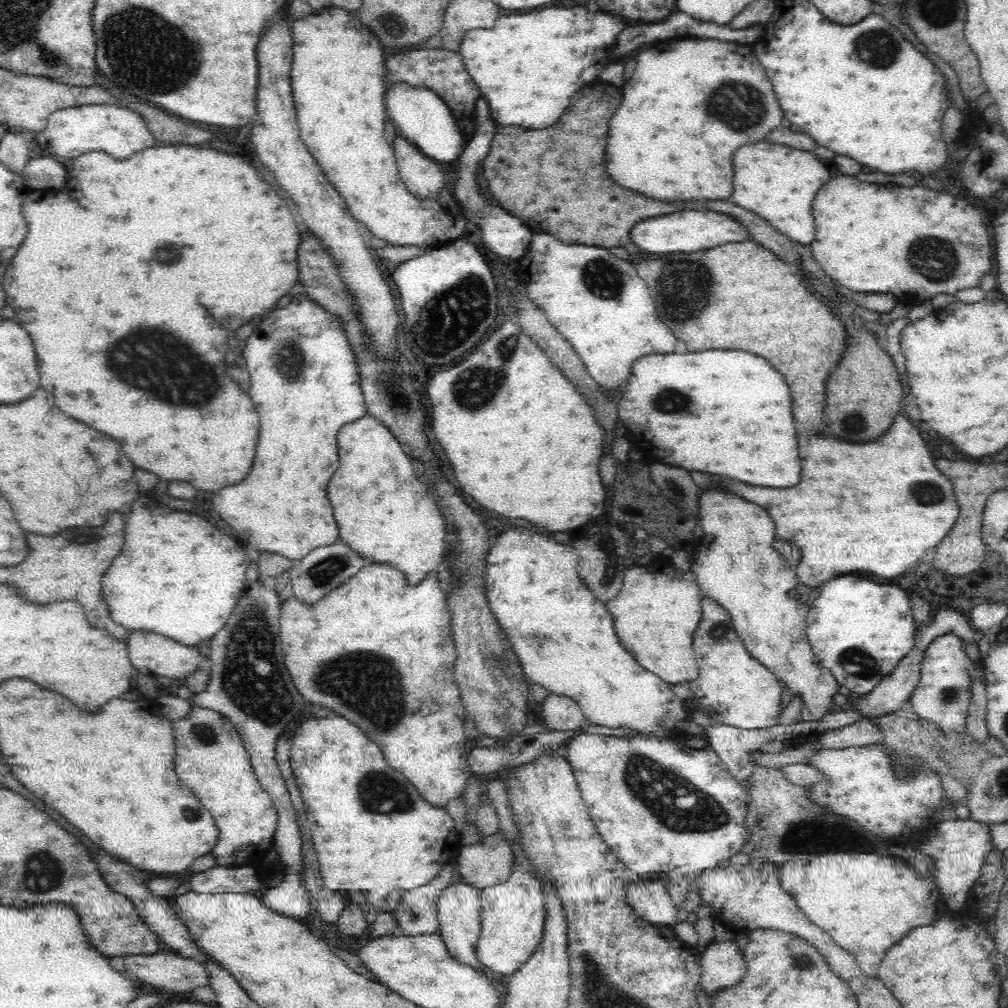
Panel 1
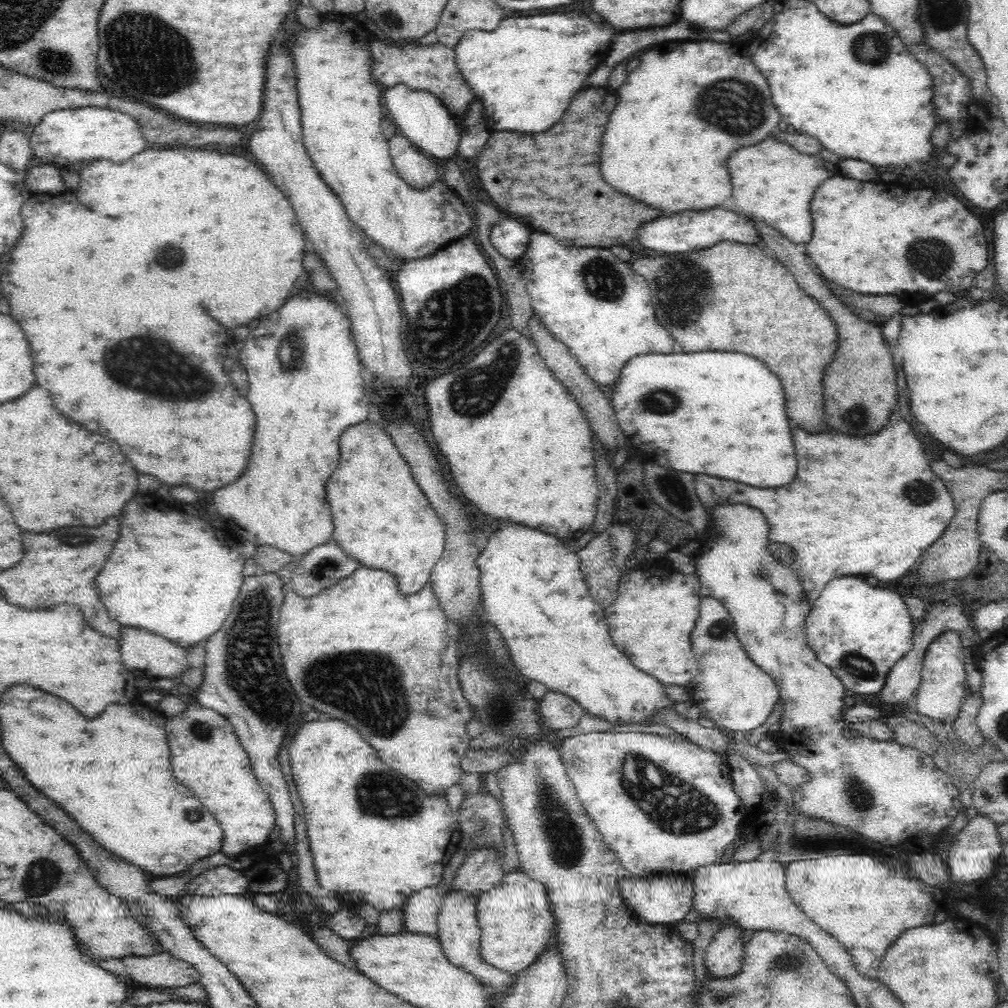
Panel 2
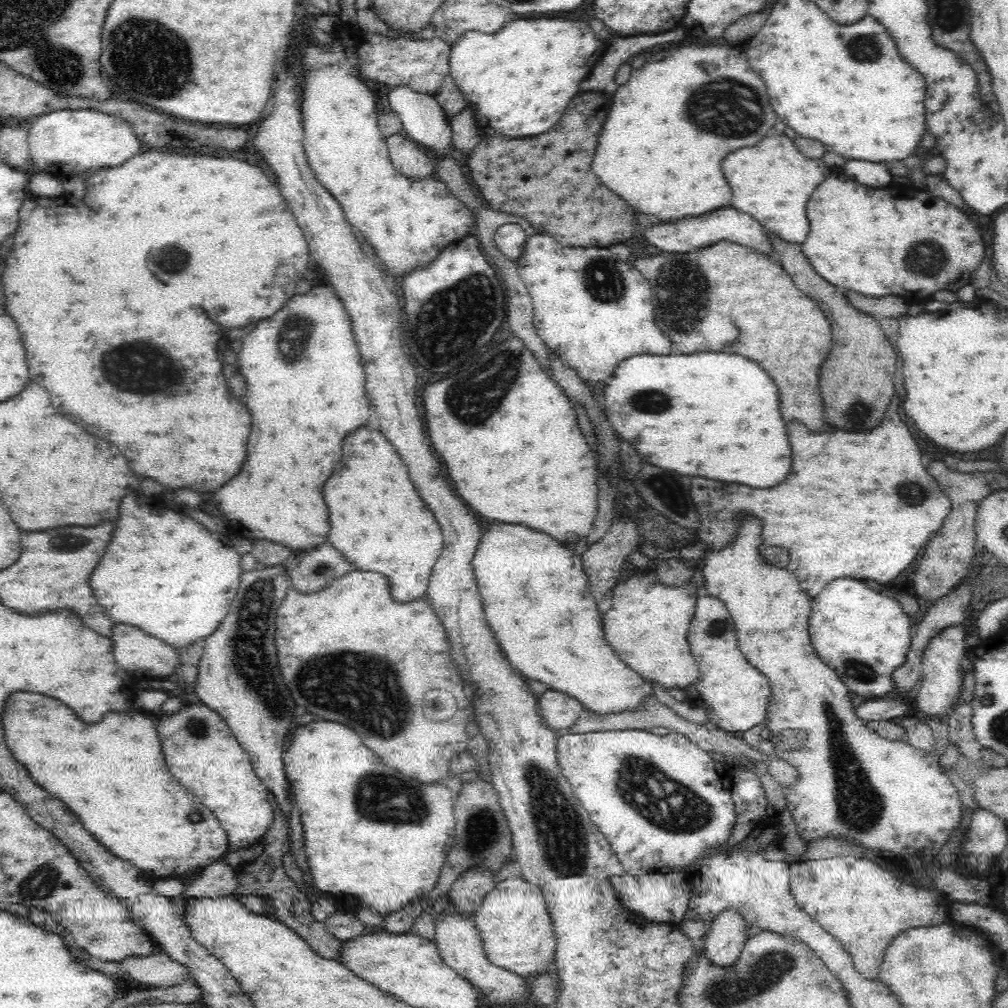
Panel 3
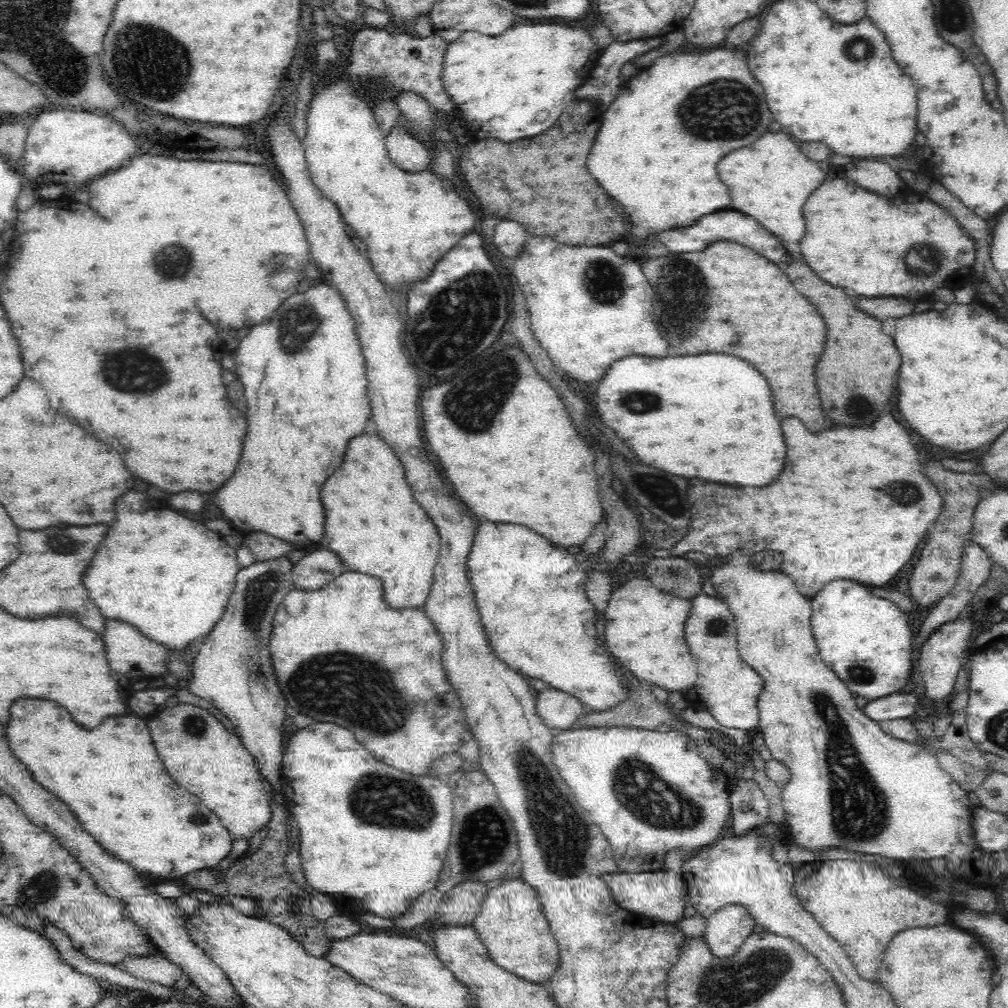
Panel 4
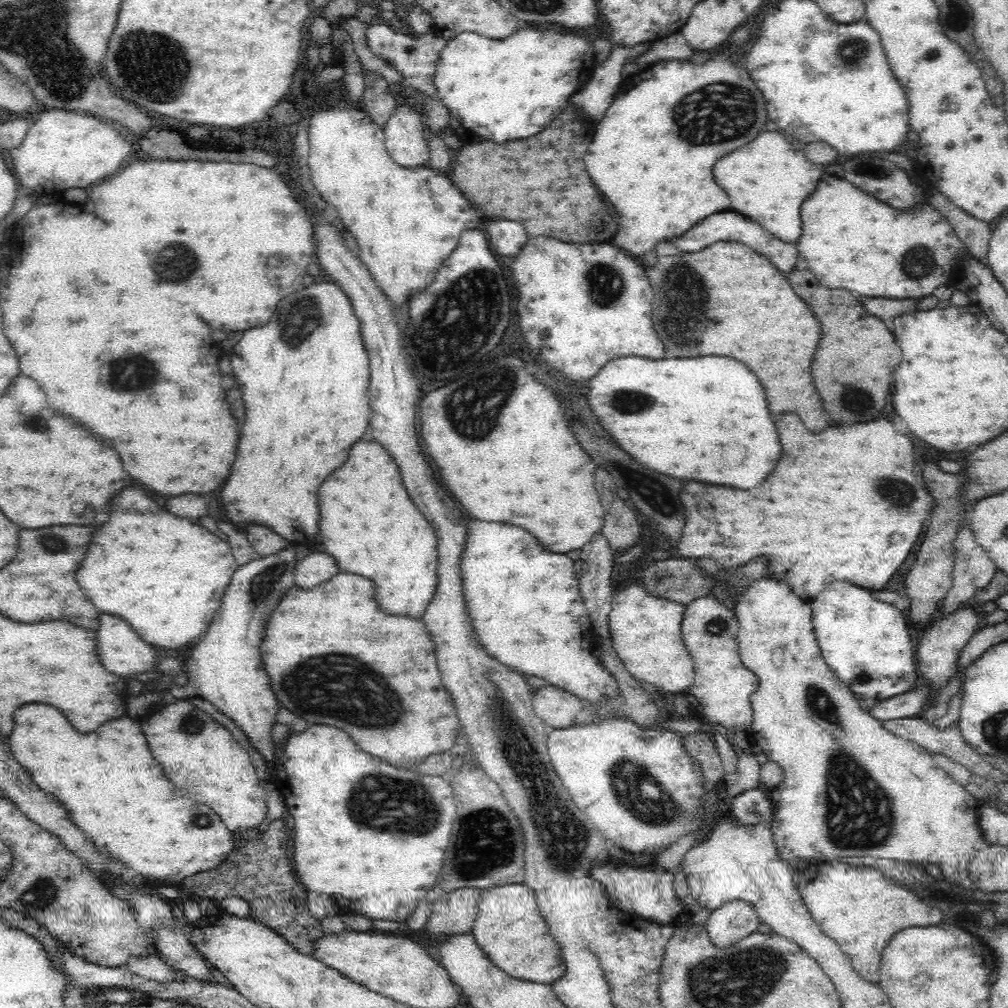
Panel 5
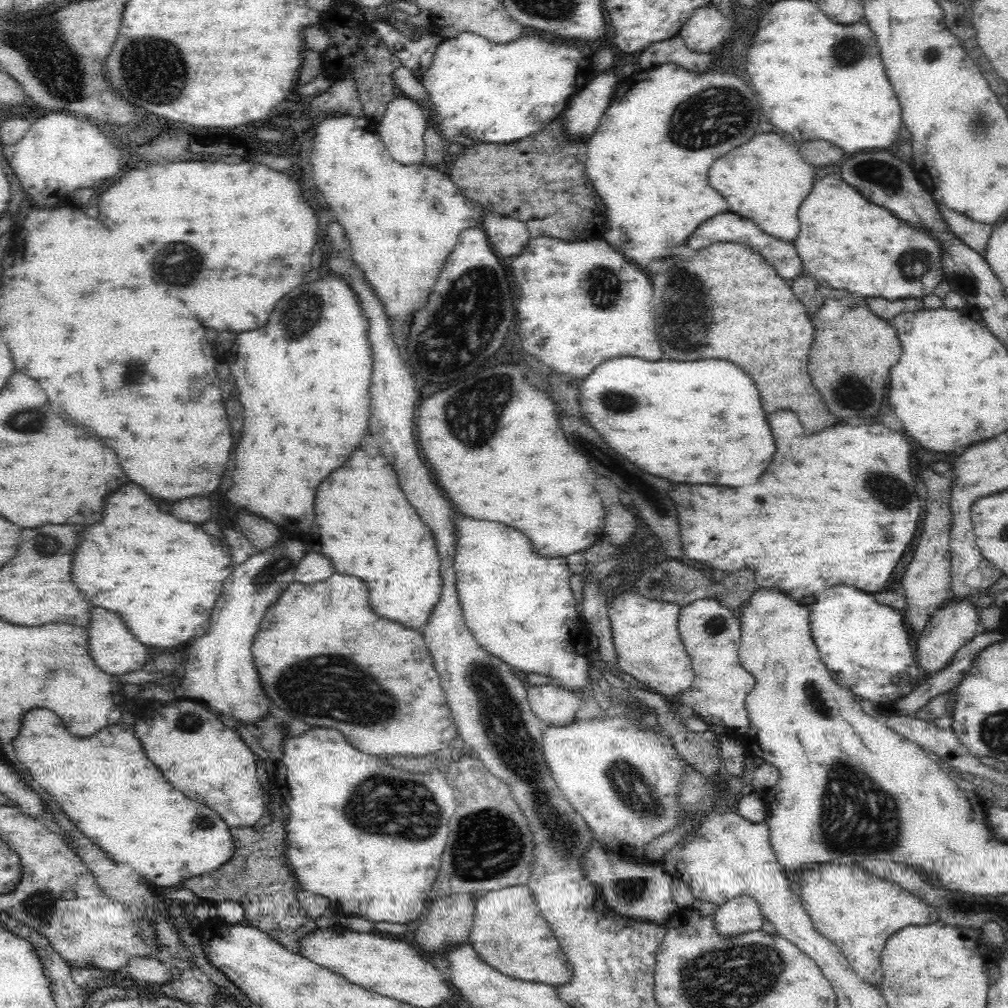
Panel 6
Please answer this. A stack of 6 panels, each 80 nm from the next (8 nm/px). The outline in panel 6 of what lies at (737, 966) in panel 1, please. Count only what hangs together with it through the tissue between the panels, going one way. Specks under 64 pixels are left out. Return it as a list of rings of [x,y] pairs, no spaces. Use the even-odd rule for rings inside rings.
[[[747,896],[721,904],[711,918],[714,930],[720,937],[735,937],[760,930],[765,921],[758,903]]]

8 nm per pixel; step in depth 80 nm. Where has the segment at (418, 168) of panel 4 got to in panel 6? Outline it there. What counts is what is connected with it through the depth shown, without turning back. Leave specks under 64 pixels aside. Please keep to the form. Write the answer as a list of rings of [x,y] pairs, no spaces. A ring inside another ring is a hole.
[[[394,97],[387,106],[384,118],[378,123],[378,132],[382,137],[390,156],[401,165],[420,164],[426,161],[424,133],[428,124],[425,110],[412,99]]]

